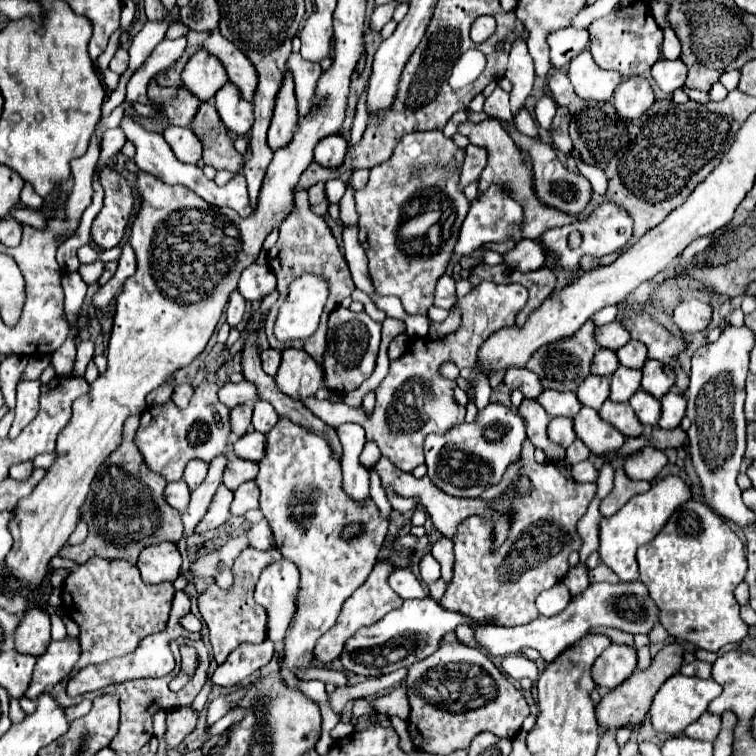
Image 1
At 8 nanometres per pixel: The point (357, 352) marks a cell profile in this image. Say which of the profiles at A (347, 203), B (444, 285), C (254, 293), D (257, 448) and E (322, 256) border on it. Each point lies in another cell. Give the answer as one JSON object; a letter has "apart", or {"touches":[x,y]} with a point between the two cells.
{"A":"apart","B":"apart","C":"apart","D":"apart","E":{"touches":[326,334]}}

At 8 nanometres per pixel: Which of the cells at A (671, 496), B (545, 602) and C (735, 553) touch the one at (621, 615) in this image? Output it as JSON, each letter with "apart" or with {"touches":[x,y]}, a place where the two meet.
{"A":{"touches":[629,581]},"B":{"touches":[558,612]},"C":{"touches":[652,599]}}

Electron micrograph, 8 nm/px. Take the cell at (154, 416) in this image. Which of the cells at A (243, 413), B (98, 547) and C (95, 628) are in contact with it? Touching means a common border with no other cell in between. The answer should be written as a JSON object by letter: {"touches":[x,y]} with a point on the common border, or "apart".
{"A":{"touches":[230,424]},"B":{"touches":[143,455]},"C":"apart"}

